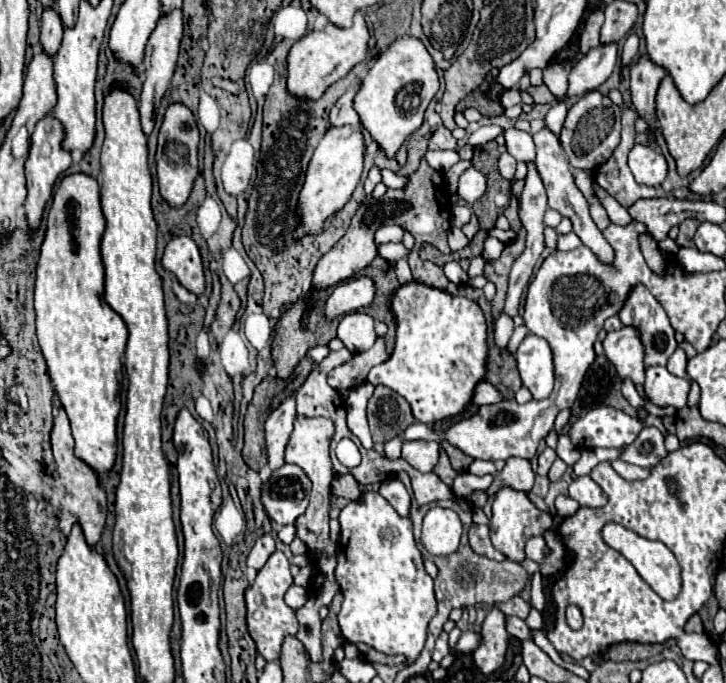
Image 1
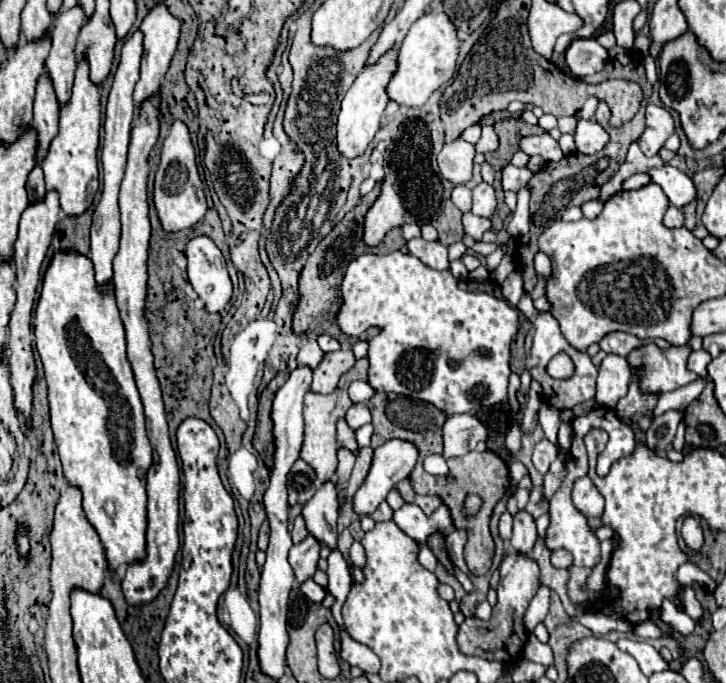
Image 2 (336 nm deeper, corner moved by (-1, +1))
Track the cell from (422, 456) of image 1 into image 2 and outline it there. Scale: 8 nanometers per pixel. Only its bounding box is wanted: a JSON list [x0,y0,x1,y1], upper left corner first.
[444,413,488,457]

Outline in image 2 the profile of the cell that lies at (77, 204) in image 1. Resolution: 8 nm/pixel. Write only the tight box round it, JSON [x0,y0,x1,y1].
[34,253,152,571]

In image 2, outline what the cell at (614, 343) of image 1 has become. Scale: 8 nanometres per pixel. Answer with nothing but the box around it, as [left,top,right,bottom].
[596,355,632,407]

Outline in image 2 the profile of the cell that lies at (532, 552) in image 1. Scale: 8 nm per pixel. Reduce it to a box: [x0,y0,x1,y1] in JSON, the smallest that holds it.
[550,549,572,569]

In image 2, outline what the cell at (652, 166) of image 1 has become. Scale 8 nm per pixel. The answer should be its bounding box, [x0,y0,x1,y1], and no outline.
[648,165,696,209]

